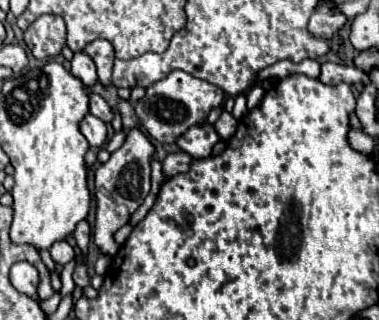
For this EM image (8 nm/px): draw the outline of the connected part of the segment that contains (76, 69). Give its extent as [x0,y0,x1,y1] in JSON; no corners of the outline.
[72,52,98,86]

